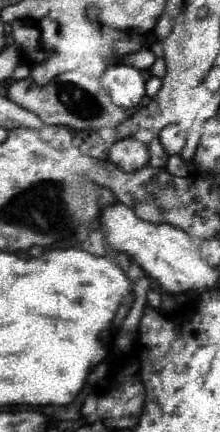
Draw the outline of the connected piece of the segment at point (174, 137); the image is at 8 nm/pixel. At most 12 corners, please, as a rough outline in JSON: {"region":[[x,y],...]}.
{"region":[[177,124],[159,132],[167,154],[181,154],[185,132]]}

